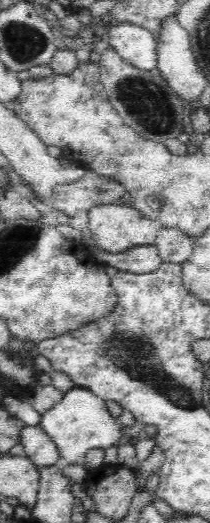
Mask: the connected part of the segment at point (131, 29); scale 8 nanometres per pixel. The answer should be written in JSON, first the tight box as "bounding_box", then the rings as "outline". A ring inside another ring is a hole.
{"bounding_box":[105,22,158,69],"outline":[[[110,22],[105,26],[108,47],[139,69],[156,68],[158,38],[152,31],[131,22]]]}

